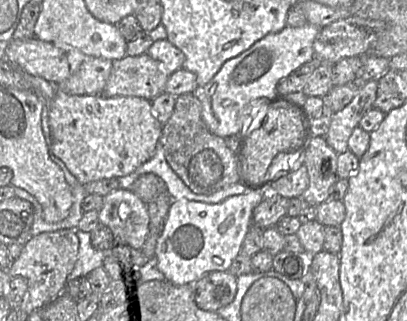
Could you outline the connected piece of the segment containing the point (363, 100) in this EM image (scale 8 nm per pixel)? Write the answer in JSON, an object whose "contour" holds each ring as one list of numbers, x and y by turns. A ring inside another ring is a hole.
{"contour":[[377,79,367,81,345,108,333,114,325,139,338,154,349,150,348,141,353,130,359,126,364,115,374,108,377,88]]}

